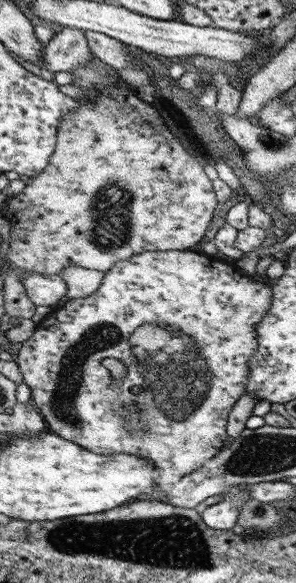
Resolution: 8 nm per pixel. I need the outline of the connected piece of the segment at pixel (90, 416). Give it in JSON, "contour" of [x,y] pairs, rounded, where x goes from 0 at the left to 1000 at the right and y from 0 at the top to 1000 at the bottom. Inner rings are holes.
{"contour":[[[530,429],[524,432],[483,432],[476,436],[456,436],[443,443],[429,443],[422,448],[395,449],[368,465],[355,467],[355,475],[348,477],[348,485],[341,487],[334,499],[324,499],[321,506],[287,513],[240,513],[230,518],[213,521],[213,527],[199,532],[172,535],[159,545],[145,547],[142,554],[125,557],[125,564],[105,580],[95,585],[71,590],[74,597],[57,607],[54,623],[61,624],[68,636],[78,642],[78,652],[84,659],[101,666],[105,690],[128,702],[132,710],[142,712],[149,722],[155,724],[159,738],[196,744],[203,750],[223,751],[294,772],[307,772],[314,779],[443,779],[449,782],[476,782],[476,786],[493,787],[497,791],[517,791],[530,801],[524,801],[524,827],[530,827],[527,835],[564,842],[574,834],[591,830],[601,823],[611,823],[618,816],[632,816],[635,811],[659,810],[672,806],[693,792],[703,792],[706,787],[720,786],[730,779],[740,779],[747,772],[757,772],[764,762],[770,760],[774,748],[764,743],[764,731],[770,722],[774,708],[787,702],[787,696],[814,684],[814,679],[824,679],[834,666],[834,650],[848,643],[848,635],[841,635],[841,616],[848,609],[861,607],[861,599],[872,593],[868,573],[861,571],[861,559],[872,556],[889,540],[902,537],[899,533],[912,525],[912,513],[919,508],[916,503],[919,485],[875,485],[851,473],[838,473],[834,467],[821,465],[804,455],[787,455],[770,451],[747,443],[726,439],[706,439],[696,434],[672,434],[649,429],[564,429],[544,431]],[[348,616],[395,616],[416,621],[416,626],[429,626],[429,642],[419,650],[409,654],[385,655],[372,648],[368,633],[341,626],[341,617]]]}

